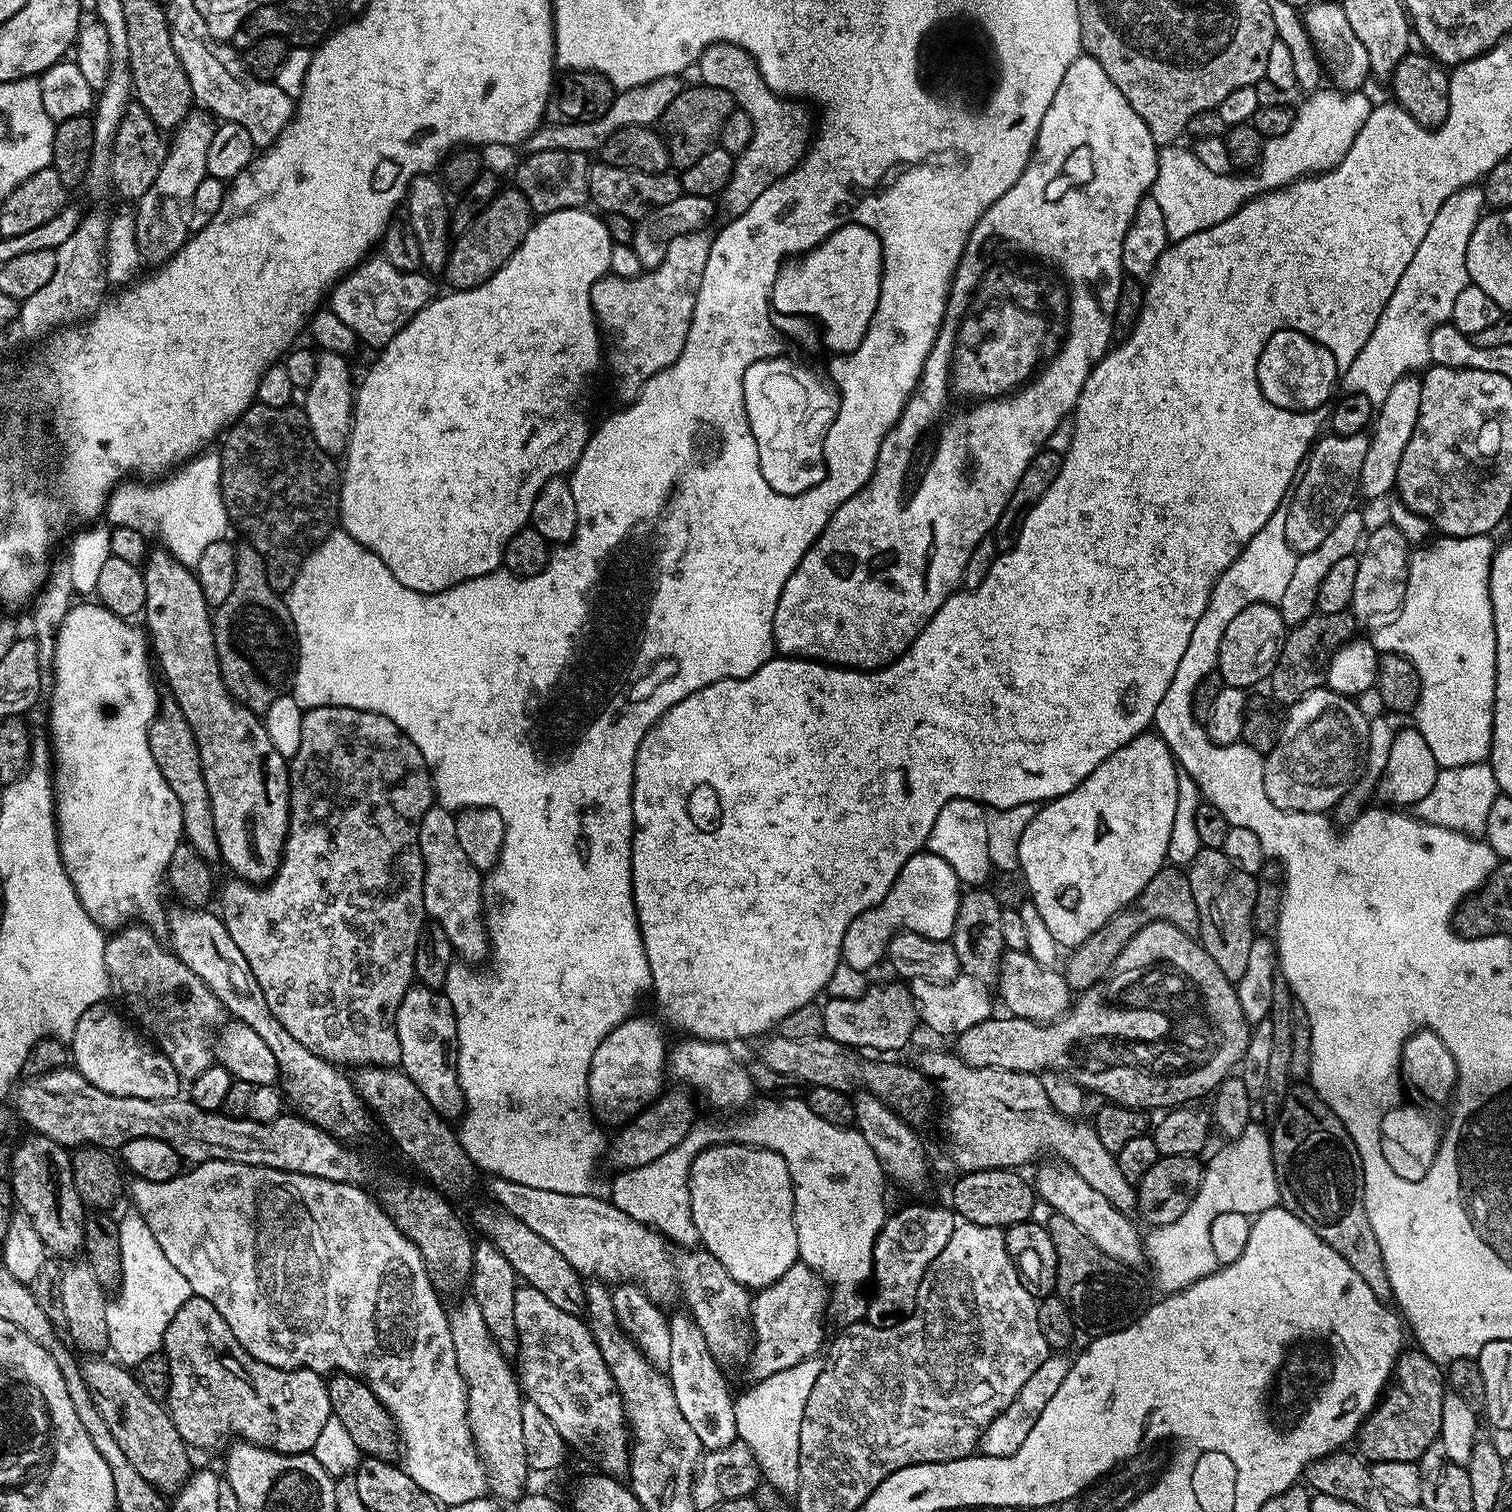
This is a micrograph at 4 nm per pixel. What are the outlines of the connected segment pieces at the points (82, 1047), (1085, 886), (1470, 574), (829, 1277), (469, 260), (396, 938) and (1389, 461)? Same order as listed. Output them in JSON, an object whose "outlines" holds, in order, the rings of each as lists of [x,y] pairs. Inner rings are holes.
{"outlines":[[[[101,1002],[90,1006],[72,1026],[70,1060],[76,1071],[84,1075],[86,1082],[98,1086],[98,1090],[106,1090],[106,1094],[147,1100],[177,1099],[181,1095],[182,1081],[174,1066],[170,1066],[170,1058],[163,1056],[151,1043],[143,1044],[136,1037],[137,1029],[128,1028],[129,1021],[115,1007],[106,1005]]],[[[1149,730],[1140,736],[1135,736],[1130,742],[1126,742],[1126,746],[1114,750],[1114,754],[1110,754],[1106,762],[1102,762],[1084,781],[1074,786],[1070,794],[1062,794],[1056,800],[1047,801],[1043,806],[1037,807],[1034,818],[1030,818],[1030,826],[1022,830],[1022,842],[1018,842],[1018,862],[1020,863],[1018,872],[1019,875],[1024,875],[1024,884],[1028,887],[1029,894],[1032,895],[1029,896],[1031,904],[1038,910],[1038,914],[1042,914],[1046,927],[1049,928],[1050,934],[1054,934],[1061,949],[1076,948],[1082,942],[1086,942],[1086,938],[1090,938],[1094,930],[1102,930],[1102,926],[1106,926],[1106,922],[1110,922],[1114,914],[1118,914],[1130,902],[1134,902],[1134,898],[1138,898],[1138,894],[1146,890],[1146,882],[1150,882],[1150,878],[1154,878],[1154,874],[1158,874],[1160,869],[1165,867],[1170,834],[1174,830],[1174,814],[1178,805],[1179,776],[1176,757],[1172,755],[1167,742],[1155,731]]],[[[1441,535],[1436,539],[1411,553],[1404,605],[1391,621],[1377,627],[1370,639],[1377,653],[1404,656],[1418,670],[1420,697],[1414,709],[1414,726],[1422,738],[1433,742],[1481,740],[1488,746],[1492,742],[1496,685],[1496,631],[1488,583],[1497,545],[1492,544],[1491,535]]],[[[768,1098],[760,1103],[764,1104],[753,1103],[750,1112],[745,1111],[740,1114],[745,1116],[740,1116],[729,1124],[697,1123],[692,1131],[690,1152],[696,1152],[694,1158],[698,1158],[698,1154],[714,1147],[715,1144],[733,1143],[748,1144],[751,1148],[765,1148],[778,1154],[787,1162],[792,1179],[794,1226],[800,1247],[799,1263],[805,1264],[828,1286],[852,1284],[852,1280],[867,1281],[872,1274],[874,1242],[886,1219],[886,1211],[884,1212],[886,1175],[874,1150],[855,1127],[839,1128],[826,1122],[826,1118],[818,1118],[818,1114],[810,1110],[807,1099]]],[[[514,186],[497,191],[496,196],[451,245],[448,263],[444,266],[443,279],[448,279],[449,289],[465,292],[485,284],[495,272],[518,250],[534,223],[534,213],[526,198]]],[[[318,706],[317,708],[309,708],[305,711],[302,718],[302,742],[298,746],[298,754],[290,757],[290,763],[288,765],[288,837],[284,843],[284,856],[280,860],[280,869],[263,886],[249,884],[247,880],[232,878],[229,879],[229,884],[221,892],[219,889],[218,900],[220,896],[220,908],[218,907],[218,915],[223,920],[226,930],[230,934],[230,938],[234,938],[234,946],[238,946],[238,950],[242,950],[242,955],[245,956],[246,962],[250,962],[250,970],[254,970],[254,978],[258,978],[258,986],[262,986],[262,994],[266,997],[267,1004],[270,1005],[270,1014],[274,1014],[274,1018],[278,1018],[278,1022],[282,1022],[282,1026],[286,1026],[286,1031],[292,1037],[298,1038],[298,1042],[302,1042],[302,1046],[306,1046],[306,1050],[318,1054],[323,1060],[332,1061],[337,1066],[352,1064],[351,1066],[359,1066],[361,1068],[395,1068],[399,1065],[400,1047],[398,1046],[398,1034],[396,1033],[396,1015],[398,1014],[398,1006],[402,1002],[406,990],[413,987],[416,974],[414,970],[416,947],[420,941],[420,933],[426,927],[426,913],[424,910],[424,863],[422,862],[422,850],[418,842],[418,830],[422,826],[422,818],[426,814],[426,810],[433,807],[433,804],[432,773],[428,771],[428,767],[418,750],[418,746],[414,746],[414,742],[410,742],[407,734],[401,732],[398,726],[394,726],[394,722],[390,722],[390,718],[379,716],[376,712],[347,708],[346,706]]],[[[1407,376],[1394,384],[1384,403],[1378,406],[1370,435],[1366,458],[1362,458],[1362,474],[1360,475],[1359,495],[1368,500],[1376,500],[1395,489],[1398,478],[1398,466],[1402,463],[1402,454],[1406,451],[1406,442],[1414,434],[1417,425],[1419,407],[1421,405],[1421,379]]]]}

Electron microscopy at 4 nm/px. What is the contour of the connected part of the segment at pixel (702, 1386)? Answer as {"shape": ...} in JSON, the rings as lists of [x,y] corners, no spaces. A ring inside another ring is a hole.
{"shape":[[[680,1308],[669,1315],[670,1362],[666,1375],[674,1390],[678,1410],[697,1435],[705,1451],[725,1449],[737,1441],[737,1422],[734,1415],[735,1399],[720,1370],[719,1361],[712,1355],[705,1335],[687,1309]],[[720,1367],[720,1368],[719,1368]]]}

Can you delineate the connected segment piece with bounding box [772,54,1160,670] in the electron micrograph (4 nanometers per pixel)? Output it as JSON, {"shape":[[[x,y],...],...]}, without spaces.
{"shape":[[[1081,54],[1077,60],[1070,62],[1070,70],[1066,70],[1062,77],[1062,86],[1058,86],[1058,94],[1054,94],[1054,102],[1050,102],[1046,118],[1042,118],[1036,146],[1026,170],[1022,170],[1018,182],[1014,182],[1014,186],[1010,186],[1010,190],[1006,190],[1006,194],[1002,194],[1002,198],[998,198],[998,202],[994,202],[994,206],[987,208],[982,218],[978,218],[974,230],[968,236],[956,273],[952,275],[952,289],[948,291],[938,338],[926,358],[916,389],[878,450],[878,462],[872,477],[866,486],[862,486],[862,490],[858,490],[858,494],[854,494],[854,498],[846,498],[846,502],[834,510],[826,530],[822,530],[814,546],[806,550],[802,562],[798,562],[794,574],[790,574],[790,578],[786,578],[786,586],[782,586],[778,610],[774,610],[772,623],[775,651],[779,655],[822,660],[826,664],[857,670],[884,668],[894,663],[912,645],[932,615],[961,587],[966,561],[970,559],[970,554],[974,554],[974,546],[989,539],[1026,466],[1030,466],[1032,459],[1051,441],[1056,427],[1075,413],[1082,386],[1086,386],[1086,378],[1091,374],[1092,367],[1110,351],[1115,304],[1118,302],[1120,286],[1126,279],[1122,266],[1126,230],[1130,230],[1130,222],[1138,206],[1152,191],[1152,183],[1158,174],[1159,157],[1158,146],[1146,122],[1134,114],[1134,106],[1122,98],[1122,90],[1110,82],[1106,70],[1098,66],[1095,58]]]}

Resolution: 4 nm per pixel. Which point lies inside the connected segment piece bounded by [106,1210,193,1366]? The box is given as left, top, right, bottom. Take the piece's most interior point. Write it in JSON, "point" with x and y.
{"point":[151,1291]}

